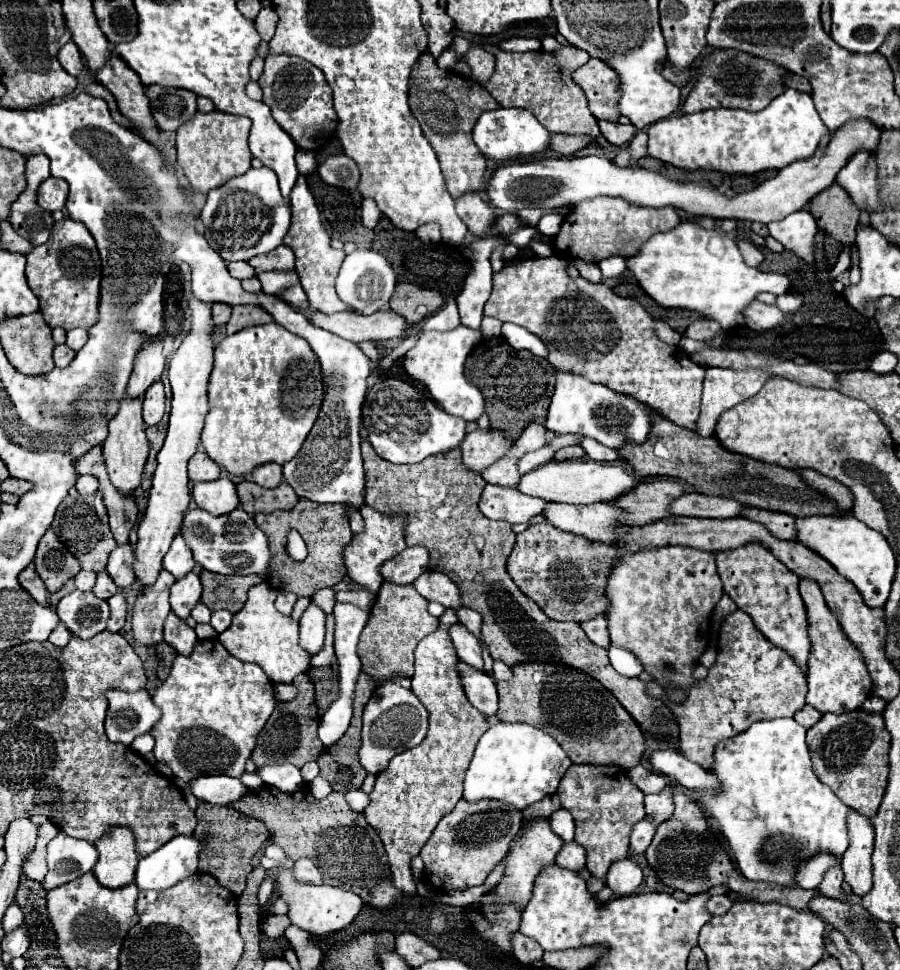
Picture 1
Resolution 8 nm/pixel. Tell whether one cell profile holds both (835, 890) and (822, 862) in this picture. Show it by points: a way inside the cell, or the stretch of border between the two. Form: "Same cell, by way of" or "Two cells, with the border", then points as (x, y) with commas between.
Two cells, with the border (816, 891), (818, 889), (818, 886), (820, 886), (820, 884), (822, 883), (824, 876), (827, 875), (828, 870), (831, 870), (835, 867), (841, 867)

